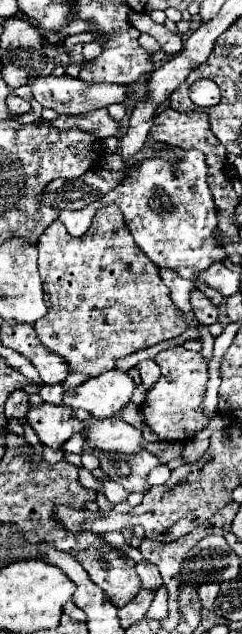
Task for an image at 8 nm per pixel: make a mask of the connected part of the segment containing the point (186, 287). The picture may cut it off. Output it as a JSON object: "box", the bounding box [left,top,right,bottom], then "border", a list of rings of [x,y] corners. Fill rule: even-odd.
{"box":[159,267,195,315],"border":[[[159,267],[159,275],[161,275],[163,283],[169,287],[169,291],[171,291],[171,299],[179,305],[181,313],[187,315],[187,313],[191,311],[189,293],[191,293],[191,287],[195,285],[195,281],[183,279],[177,271],[171,271],[169,267]]]}

